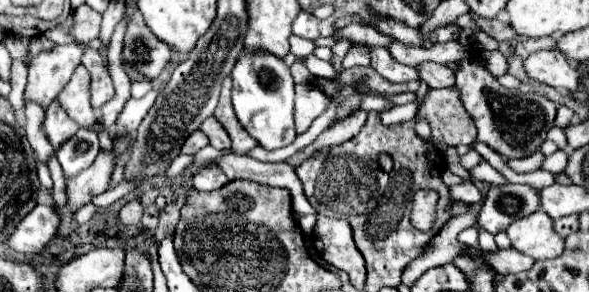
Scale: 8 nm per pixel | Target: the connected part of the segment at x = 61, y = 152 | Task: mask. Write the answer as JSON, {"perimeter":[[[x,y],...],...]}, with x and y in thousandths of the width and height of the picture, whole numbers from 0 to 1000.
{"perimeter":[[[134,445],[124,479],[110,486],[100,514],[97,514],[97,541],[100,541],[100,562],[110,589],[114,610],[134,596],[138,582],[151,575],[161,541],[168,527],[168,473],[165,473],[165,452],[158,445]]]}

